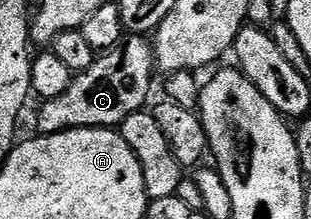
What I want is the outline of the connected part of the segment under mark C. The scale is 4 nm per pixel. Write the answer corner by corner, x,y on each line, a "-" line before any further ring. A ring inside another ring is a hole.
128,35
121,39
119,47
96,57
86,71
79,72
62,97
45,99
39,104
39,134
53,135
79,127
119,128
130,113
145,110
144,102
152,91
152,71
156,70
153,44
145,36

